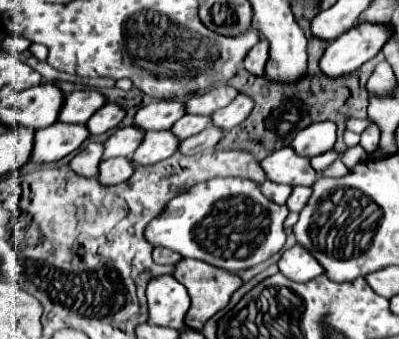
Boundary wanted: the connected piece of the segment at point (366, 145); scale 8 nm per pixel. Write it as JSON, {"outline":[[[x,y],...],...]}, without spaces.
{"outline":[[[371,124],[363,134],[361,134],[361,142],[363,150],[367,152],[367,156],[371,156],[375,150],[377,150],[377,144],[379,144],[379,128],[377,124]]]}

